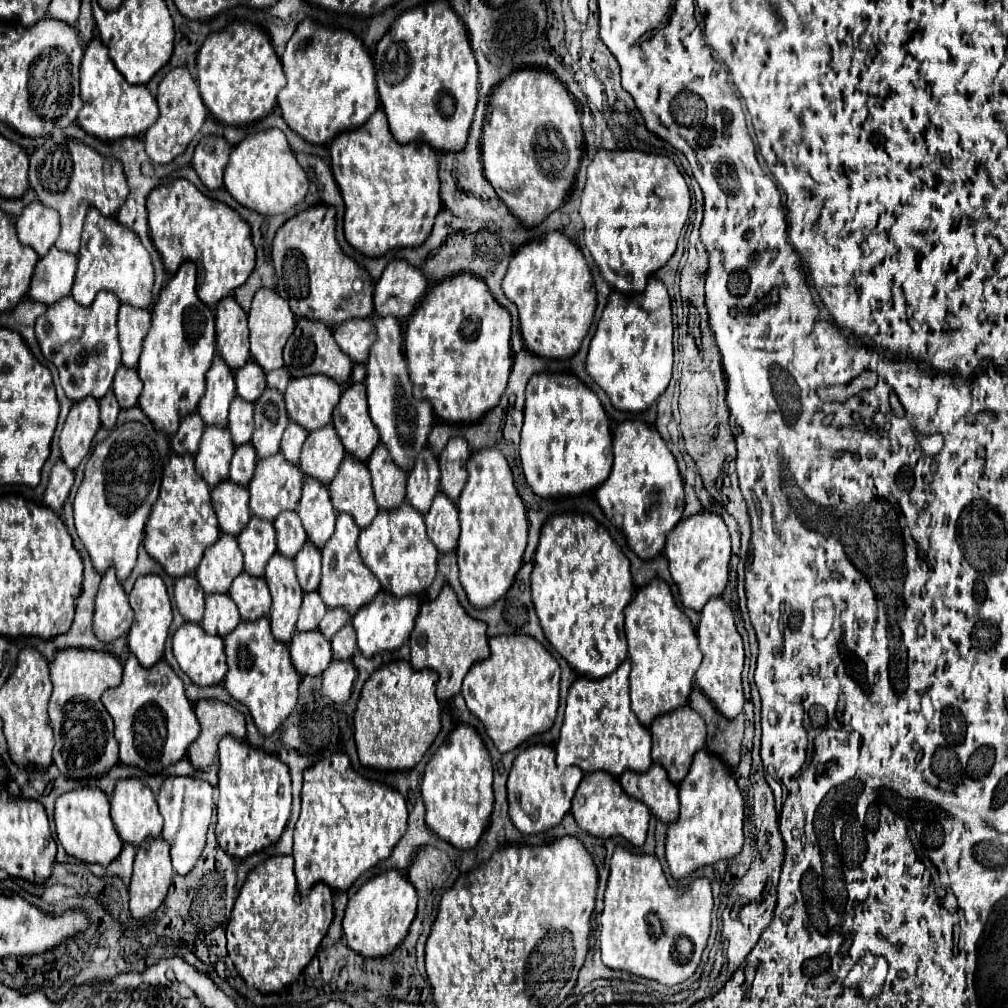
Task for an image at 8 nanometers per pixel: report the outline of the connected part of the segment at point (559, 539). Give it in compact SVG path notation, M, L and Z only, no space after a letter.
M565 513L547 519L535 553L531 591L545 637L575 673L603 679L627 659L623 609L635 593L629 561L591 515Z

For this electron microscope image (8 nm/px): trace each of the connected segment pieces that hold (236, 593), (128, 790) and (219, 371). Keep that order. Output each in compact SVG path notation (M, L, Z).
M241 573L229 589L231 599L239 607L239 615L243 621L257 621L269 615L271 595L263 577L251 577Z
M121 779L115 785L115 793L111 797L111 819L113 819L115 831L121 837L121 841L131 843L133 847L139 847L145 839L157 839L163 827L163 817L157 809L155 797L151 789L139 779Z
M215 355L211 371L207 373L205 393L199 399L199 407L197 407L205 425L227 427L227 413L233 397L235 397L233 373L225 365L225 361L219 355Z

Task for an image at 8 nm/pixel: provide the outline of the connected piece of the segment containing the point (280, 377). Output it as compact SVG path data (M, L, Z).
M279 369L279 371L271 371L271 373L267 373L267 385L269 385L269 387L275 387L279 393L285 391L287 383L289 383L289 375L285 373L285 369Z

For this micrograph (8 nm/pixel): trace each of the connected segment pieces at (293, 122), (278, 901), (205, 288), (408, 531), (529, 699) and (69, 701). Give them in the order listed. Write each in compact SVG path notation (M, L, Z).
M303 19L281 55L281 65L287 75L287 85L277 95L281 115L299 137L313 145L331 143L339 131L363 125L379 107L373 59L349 31L327 31Z
M277 855L255 867L235 901L231 921L227 927L227 949L229 957L235 963L235 969L245 979L247 985L255 987L261 993L273 993L281 991L283 987L291 985L303 969L309 965L309 961L315 957L323 937L327 935L327 929L333 921L333 893L325 883L317 883L309 895L299 895L297 880L293 869L293 857L289 855Z
M177 179L171 185L161 185L151 191L147 197L147 213L149 213L149 231L155 249L159 251L163 265L169 273L175 273L185 261L197 265L197 295L205 305L217 305L221 299L229 297L237 287L241 287L255 267L255 247L251 243L251 229L239 217L237 211L227 207L221 201L209 199L203 195L193 183L185 179Z
M407 501L395 511L379 511L373 523L359 535L359 553L363 563L379 579L383 591L395 597L423 597L435 579L437 549L425 533L425 521Z
M501 635L489 639L491 657L485 661L479 661L471 667L463 681L463 697L467 703L467 709L485 725L487 735L493 739L497 749L501 753L507 753L527 741L531 735L545 733L551 729L557 707L559 707L559 663L553 659L553 655L535 639L529 635Z
M63 649L51 663L53 695L49 699L49 719L55 731L53 761L65 777L89 779L105 775L119 763L119 747L113 737L113 719L101 703L101 693L121 683L121 663L107 651Z

